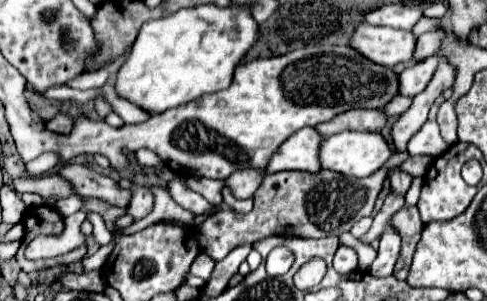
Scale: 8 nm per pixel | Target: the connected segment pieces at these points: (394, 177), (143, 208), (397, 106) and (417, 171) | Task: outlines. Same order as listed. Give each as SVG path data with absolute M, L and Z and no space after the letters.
M396 167L396 169L388 175L388 179L390 179L392 191L394 191L394 193L402 193L402 195L406 195L406 191L408 191L408 187L410 187L410 183L412 183L412 177L410 177L408 173L404 173L400 167Z
M136 187L136 189L132 189L132 199L130 199L128 207L126 207L126 213L134 221L138 221L138 219L142 219L142 217L146 217L150 213L152 203L154 203L154 197L152 197L150 189L148 187Z
M394 97L390 103L386 103L384 105L384 113L386 113L386 117L392 117L392 115L402 115L408 107L410 107L410 101L412 99L408 99L408 97Z
M428 155L410 157L410 159L406 159L406 161L402 163L402 169L408 171L412 177L422 177L422 175L428 171L430 163L432 163L432 157L428 157Z

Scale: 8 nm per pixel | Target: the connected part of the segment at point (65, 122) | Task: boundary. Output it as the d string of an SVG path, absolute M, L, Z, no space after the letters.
M58 113L46 123L46 127L50 129L50 131L56 131L56 133L70 133L70 119L68 117L58 117Z

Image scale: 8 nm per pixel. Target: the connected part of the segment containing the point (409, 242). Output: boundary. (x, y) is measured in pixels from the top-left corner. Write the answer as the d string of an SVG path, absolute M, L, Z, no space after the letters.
M404 205L398 213L392 215L388 225L396 233L400 233L400 239L402 239L402 249L400 249L400 257L398 257L396 267L394 267L394 277L404 281L408 275L410 263L412 263L412 255L414 255L416 245L420 241L420 233L424 229L424 223L420 219L416 205Z

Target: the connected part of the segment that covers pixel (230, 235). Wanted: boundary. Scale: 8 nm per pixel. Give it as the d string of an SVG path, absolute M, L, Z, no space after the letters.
M380 169L370 177L356 179L330 171L280 171L266 175L254 193L254 209L246 215L232 209L212 213L206 223L198 225L198 245L214 261L224 259L236 245L256 243L272 235L294 237L328 237L346 233L356 221L372 215L376 197L388 171Z

